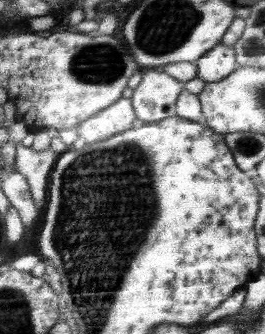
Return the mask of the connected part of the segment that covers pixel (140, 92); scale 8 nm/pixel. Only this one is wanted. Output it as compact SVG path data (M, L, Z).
M151 68L151 71L142 73L139 85L128 95L132 98L137 117L151 123L175 116L176 101L183 90L184 82Z

